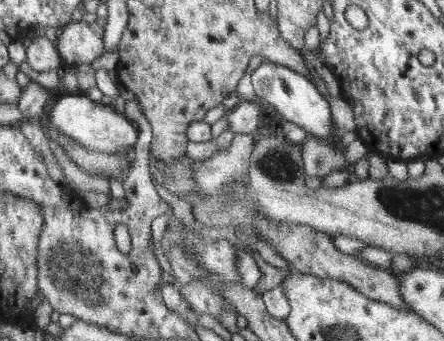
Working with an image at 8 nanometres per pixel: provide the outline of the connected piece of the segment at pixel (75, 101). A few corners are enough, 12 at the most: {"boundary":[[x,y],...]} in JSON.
{"boundary":[[86,94],[65,95],[50,120],[87,150],[134,146],[127,117]]}

